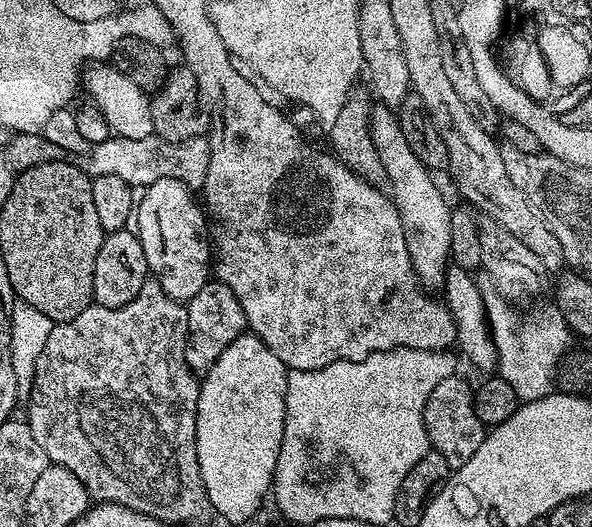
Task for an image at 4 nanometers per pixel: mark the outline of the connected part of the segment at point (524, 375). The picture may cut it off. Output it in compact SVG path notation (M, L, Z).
M496 294L494 296L489 295L486 298L486 312L491 337L497 352L497 375L504 378L508 382L508 386L512 386L519 401L526 403L539 400L553 391L554 372L556 376L561 360L567 355L571 347L571 345L569 346L570 340L572 341L571 330L567 323L564 322L563 315L558 310L558 305L553 302L548 304L548 316L544 316L541 319L526 320L515 305L511 305L501 295Z

